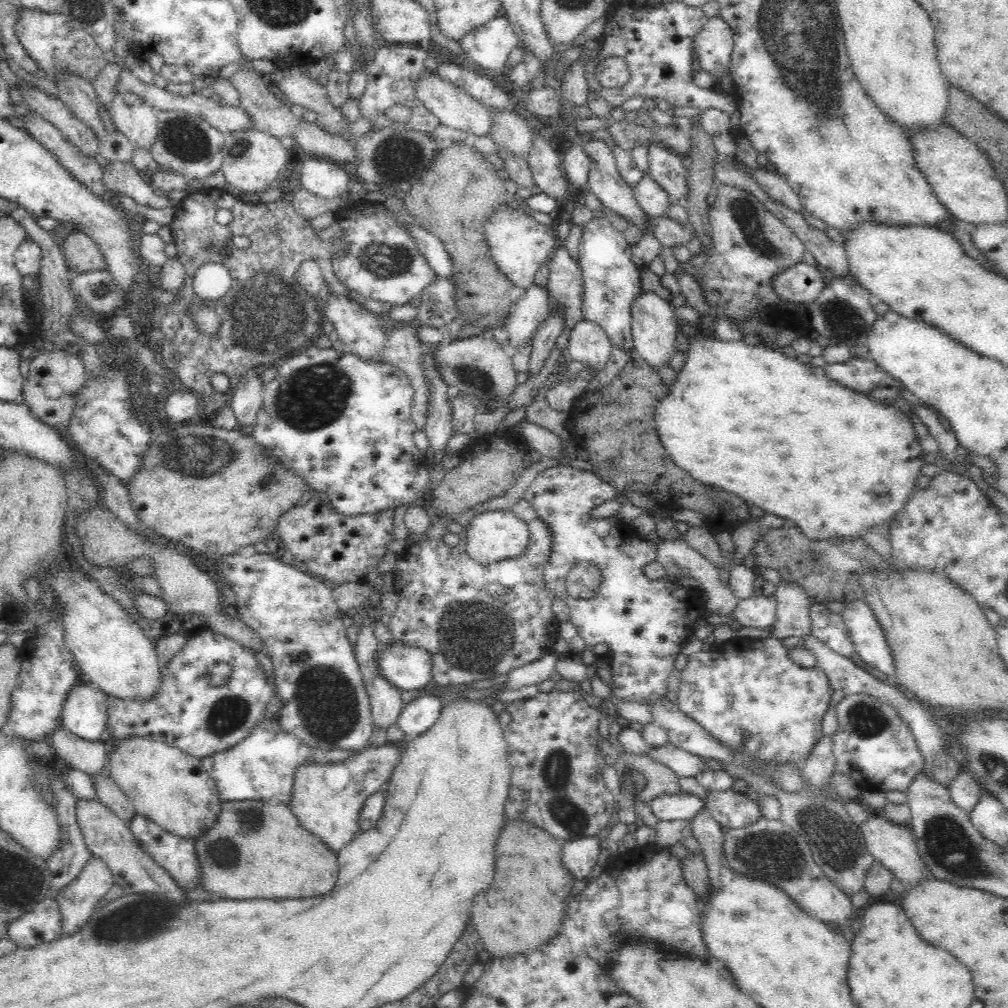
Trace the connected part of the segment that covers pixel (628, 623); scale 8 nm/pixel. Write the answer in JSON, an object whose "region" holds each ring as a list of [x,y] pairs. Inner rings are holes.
{"region":[[[555,465],[544,469],[535,477],[535,479],[526,489],[523,499],[527,500],[535,508],[537,516],[540,517],[546,524],[548,524],[550,530],[553,532],[551,555],[548,559],[548,562],[545,564],[544,570],[544,576],[548,587],[552,589],[554,593],[556,593],[557,598],[562,599],[568,605],[570,609],[570,620],[577,628],[577,636],[580,636],[580,638],[584,639],[584,642],[587,644],[587,646],[593,647],[596,644],[607,644],[608,652],[604,655],[604,657],[608,660],[611,668],[612,682],[608,685],[610,694],[620,700],[644,704],[649,710],[649,706],[654,701],[663,699],[668,694],[668,684],[666,683],[666,680],[670,676],[672,670],[675,668],[674,658],[680,652],[684,651],[685,639],[692,629],[692,620],[698,620],[699,618],[702,618],[704,616],[702,614],[707,612],[707,608],[704,606],[704,599],[702,600],[700,592],[696,592],[696,590],[693,590],[692,587],[684,586],[684,584],[681,582],[681,578],[670,577],[667,575],[660,580],[649,580],[646,575],[644,575],[642,568],[647,565],[655,564],[656,558],[656,547],[654,544],[650,543],[648,539],[641,536],[638,532],[633,531],[630,526],[625,525],[622,520],[617,519],[615,516],[600,519],[592,519],[590,517],[590,510],[592,510],[592,508],[600,506],[602,502],[613,500],[616,494],[618,493],[614,488],[614,485],[602,480],[602,478],[600,478],[594,472],[592,473],[589,471],[580,470],[575,467],[571,467],[570,465]],[[578,563],[594,563],[598,567],[598,570],[603,577],[603,582],[601,583],[598,593],[596,593],[593,597],[584,600],[570,597],[565,588],[565,581],[568,571],[574,568],[574,566],[576,566]]]}

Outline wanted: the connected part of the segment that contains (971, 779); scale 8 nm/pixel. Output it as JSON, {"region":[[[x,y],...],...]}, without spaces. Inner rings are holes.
{"region":[[[964,768],[950,782],[947,790],[950,792],[955,806],[968,814],[974,810],[974,806],[984,793],[984,789],[976,777]]]}

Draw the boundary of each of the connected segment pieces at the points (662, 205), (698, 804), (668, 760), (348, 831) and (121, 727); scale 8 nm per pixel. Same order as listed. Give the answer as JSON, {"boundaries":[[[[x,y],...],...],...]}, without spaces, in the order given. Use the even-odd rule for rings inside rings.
{"boundaries":[[[[647,173],[632,189],[636,204],[650,216],[666,214],[668,204],[672,201],[668,193]]],[[[664,794],[654,798],[648,806],[660,822],[674,822],[674,820],[692,820],[692,818],[705,808],[705,802],[702,802],[698,796],[692,794],[676,794],[669,796]]],[[[669,742],[660,748],[651,748],[649,756],[674,771],[679,777],[695,777],[699,772],[708,769],[707,762],[702,757],[690,754]]],[[[404,743],[366,746],[345,761],[300,767],[295,774],[294,796],[289,806],[293,816],[306,831],[316,835],[332,852],[338,854],[360,832],[359,812],[370,796],[385,789],[402,756]]],[[[210,628],[188,638],[182,650],[161,670],[161,679],[158,692],[149,701],[105,696],[107,737],[122,740],[126,736],[147,736],[200,759],[246,738],[263,718],[266,704],[275,698],[256,653]],[[216,662],[230,665],[230,678],[220,686],[212,686],[206,674]]]]}

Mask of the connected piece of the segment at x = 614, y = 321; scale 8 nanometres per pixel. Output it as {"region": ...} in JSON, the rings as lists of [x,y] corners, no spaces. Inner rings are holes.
{"region":[[[606,216],[602,218],[593,217],[583,225],[579,246],[579,267],[583,272],[582,313],[584,313],[584,319],[602,328],[602,331],[608,336],[610,343],[614,347],[619,347],[622,351],[630,353],[634,353],[633,335],[631,334],[632,304],[642,292],[641,268],[634,264],[632,255],[632,245],[624,238],[622,232],[610,224]]]}

